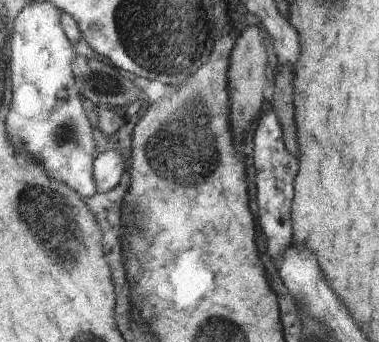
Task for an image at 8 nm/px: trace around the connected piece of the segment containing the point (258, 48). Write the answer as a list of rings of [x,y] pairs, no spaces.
[[[248,26],[236,35],[228,71],[228,92],[230,95],[230,125],[241,125],[241,131],[247,131],[255,117],[261,111],[261,105],[267,95],[268,53],[265,39],[267,34],[261,26]]]

